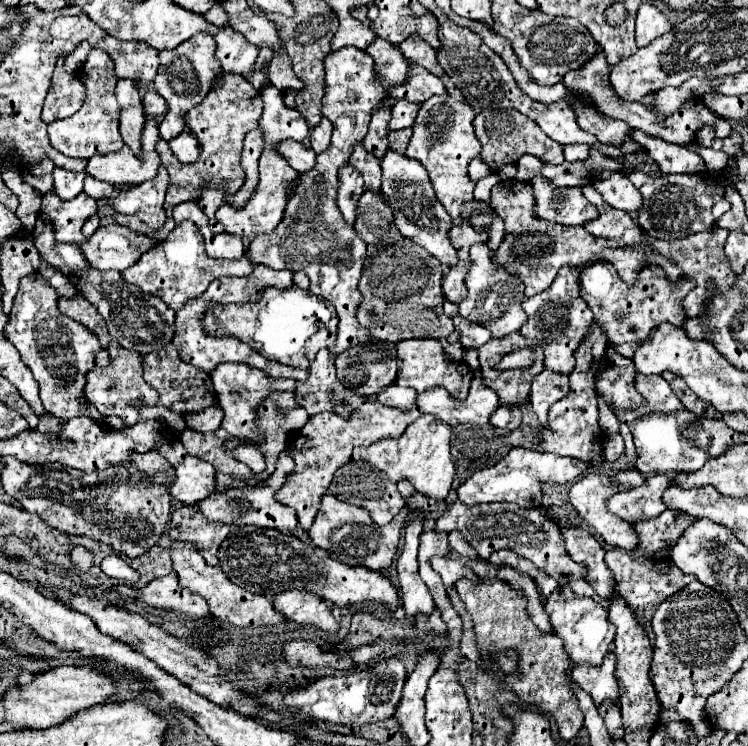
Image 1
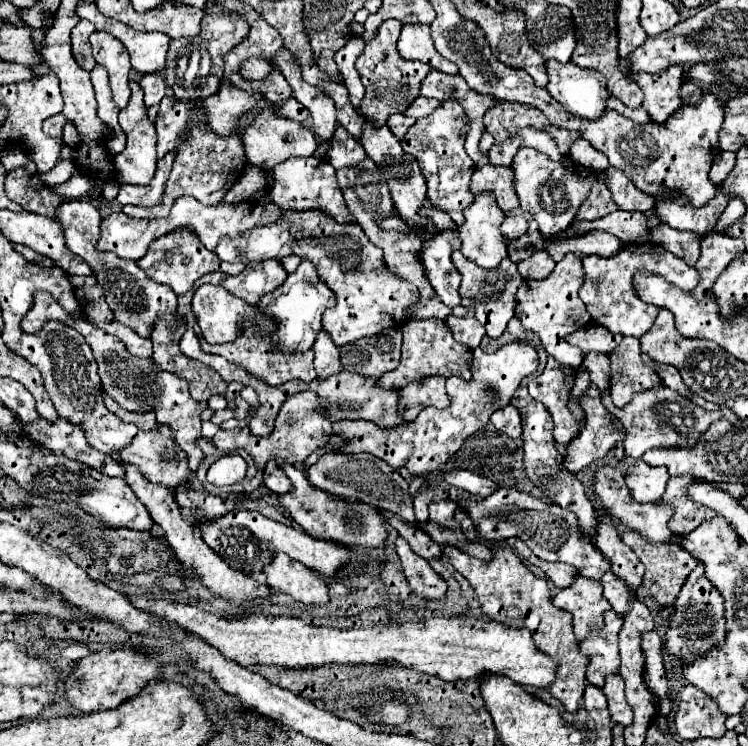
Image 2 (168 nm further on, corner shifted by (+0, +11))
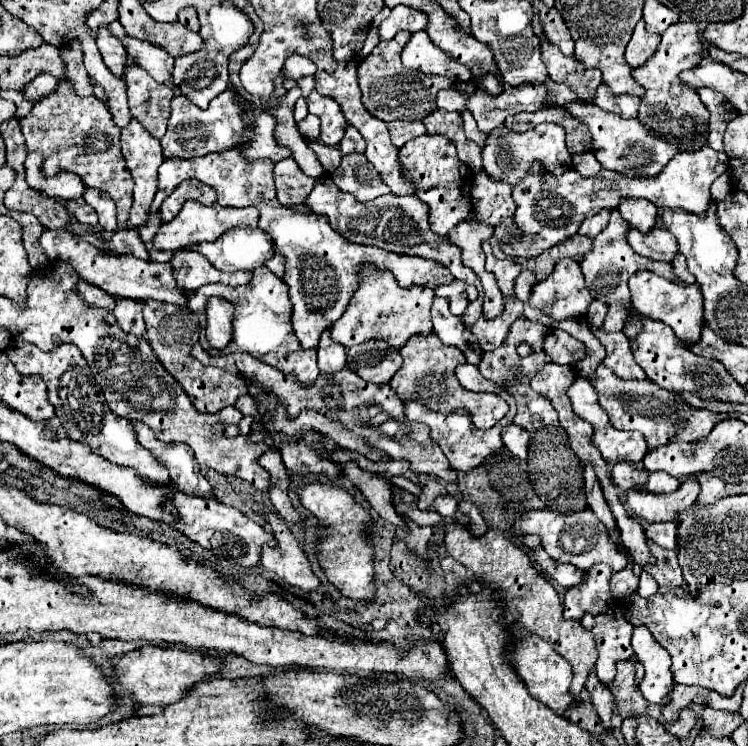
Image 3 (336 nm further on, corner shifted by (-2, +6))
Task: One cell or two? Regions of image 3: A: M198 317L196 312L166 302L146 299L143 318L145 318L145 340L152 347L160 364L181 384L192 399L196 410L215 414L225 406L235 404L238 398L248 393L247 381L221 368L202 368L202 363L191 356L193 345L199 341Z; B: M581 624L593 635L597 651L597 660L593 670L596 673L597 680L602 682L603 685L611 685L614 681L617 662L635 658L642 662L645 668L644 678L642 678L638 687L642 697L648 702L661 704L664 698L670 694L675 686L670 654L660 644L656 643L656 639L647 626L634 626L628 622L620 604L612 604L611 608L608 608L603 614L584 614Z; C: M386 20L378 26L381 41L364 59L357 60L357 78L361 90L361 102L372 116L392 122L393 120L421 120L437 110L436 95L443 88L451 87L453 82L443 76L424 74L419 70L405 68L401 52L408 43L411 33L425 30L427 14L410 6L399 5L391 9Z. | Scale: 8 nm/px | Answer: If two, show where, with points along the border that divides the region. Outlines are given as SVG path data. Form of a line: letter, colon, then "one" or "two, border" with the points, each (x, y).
A: one
B: two, border (635, 626), (630, 636), (634, 657)
C: two, border (410, 33), (399, 29), (389, 39), (381, 40)

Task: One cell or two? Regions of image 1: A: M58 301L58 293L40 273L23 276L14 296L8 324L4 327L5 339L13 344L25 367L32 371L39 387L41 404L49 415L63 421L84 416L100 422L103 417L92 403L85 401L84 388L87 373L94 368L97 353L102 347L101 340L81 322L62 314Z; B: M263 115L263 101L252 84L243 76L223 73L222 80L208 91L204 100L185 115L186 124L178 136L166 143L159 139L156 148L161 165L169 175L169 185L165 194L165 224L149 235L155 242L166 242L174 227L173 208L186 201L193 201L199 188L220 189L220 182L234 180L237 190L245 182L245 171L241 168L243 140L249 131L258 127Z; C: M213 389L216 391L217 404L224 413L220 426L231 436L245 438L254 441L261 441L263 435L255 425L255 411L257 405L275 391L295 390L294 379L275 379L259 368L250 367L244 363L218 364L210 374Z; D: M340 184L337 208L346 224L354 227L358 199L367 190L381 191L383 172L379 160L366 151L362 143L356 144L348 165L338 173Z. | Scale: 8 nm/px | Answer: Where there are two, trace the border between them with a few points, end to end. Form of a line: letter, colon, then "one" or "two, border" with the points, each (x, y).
A: one
B: two, border (186, 123), (198, 141), (199, 155), (191, 163), (182, 162), (168, 148), (167, 143)
C: one
D: two, border (348, 165), (360, 174), (365, 188)

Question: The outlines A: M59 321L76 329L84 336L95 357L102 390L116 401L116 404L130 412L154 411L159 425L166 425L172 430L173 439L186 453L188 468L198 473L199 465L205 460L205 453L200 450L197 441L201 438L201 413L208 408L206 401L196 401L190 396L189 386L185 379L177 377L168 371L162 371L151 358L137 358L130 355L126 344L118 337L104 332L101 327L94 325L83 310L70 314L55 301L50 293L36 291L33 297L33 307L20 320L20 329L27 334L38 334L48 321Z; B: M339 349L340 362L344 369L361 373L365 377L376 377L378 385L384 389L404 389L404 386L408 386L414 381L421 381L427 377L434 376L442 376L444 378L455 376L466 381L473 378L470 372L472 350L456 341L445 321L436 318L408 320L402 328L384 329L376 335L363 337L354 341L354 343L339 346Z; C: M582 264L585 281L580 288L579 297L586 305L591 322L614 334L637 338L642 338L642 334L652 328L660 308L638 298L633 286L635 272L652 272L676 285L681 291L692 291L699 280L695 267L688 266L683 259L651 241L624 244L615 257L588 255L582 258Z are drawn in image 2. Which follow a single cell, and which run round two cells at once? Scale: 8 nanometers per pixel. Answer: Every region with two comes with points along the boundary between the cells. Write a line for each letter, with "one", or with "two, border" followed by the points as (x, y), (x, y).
A: one
B: two, border (401, 328), (402, 342), (400, 344), (399, 362), (394, 368), (385, 372), (378, 379)
C: one

